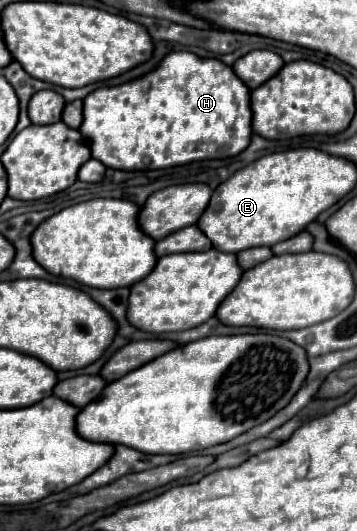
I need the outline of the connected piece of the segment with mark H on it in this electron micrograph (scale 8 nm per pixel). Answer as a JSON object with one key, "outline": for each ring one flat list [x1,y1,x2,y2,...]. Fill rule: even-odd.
{"outline":[[189,51,169,53,161,65,117,87,101,87,83,101,81,135,89,141,95,159,101,159,111,169,145,171,187,165,203,159,227,159,239,155,251,141,251,103,249,87,237,79,235,71,219,59,203,59]]}

